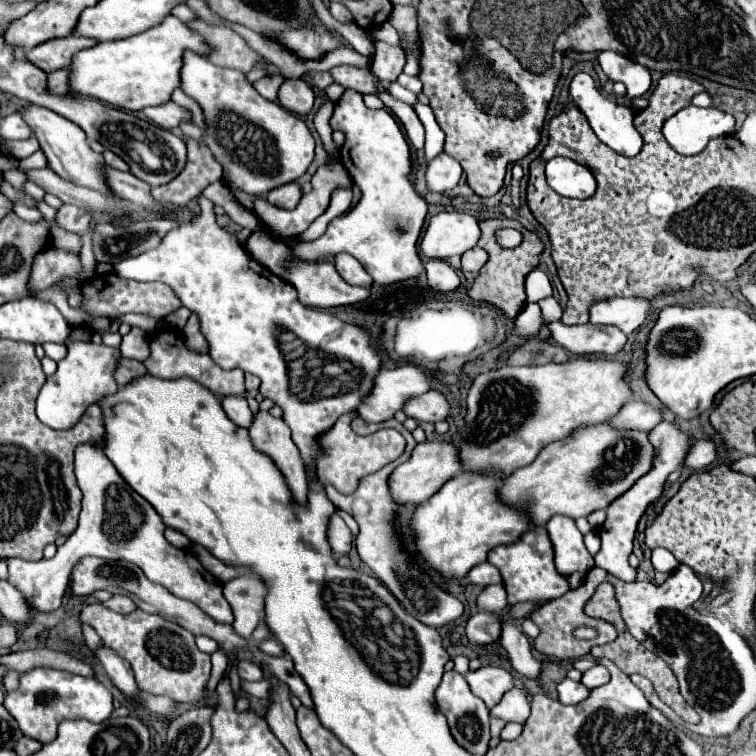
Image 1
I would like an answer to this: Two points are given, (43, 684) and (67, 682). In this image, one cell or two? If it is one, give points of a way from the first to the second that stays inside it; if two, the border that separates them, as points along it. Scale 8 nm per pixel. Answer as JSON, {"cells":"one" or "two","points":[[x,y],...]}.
{"cells":"one","points":[[55,685]]}

